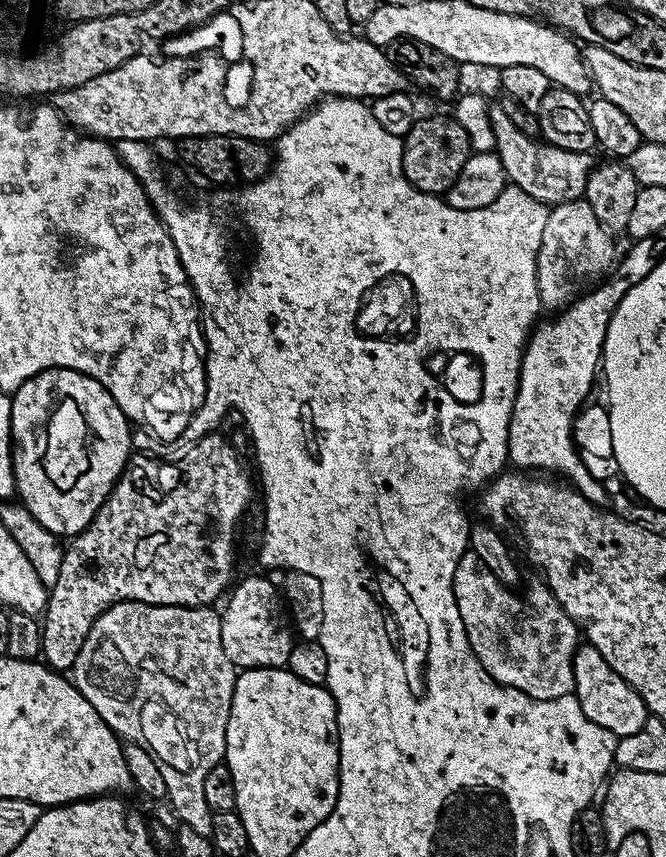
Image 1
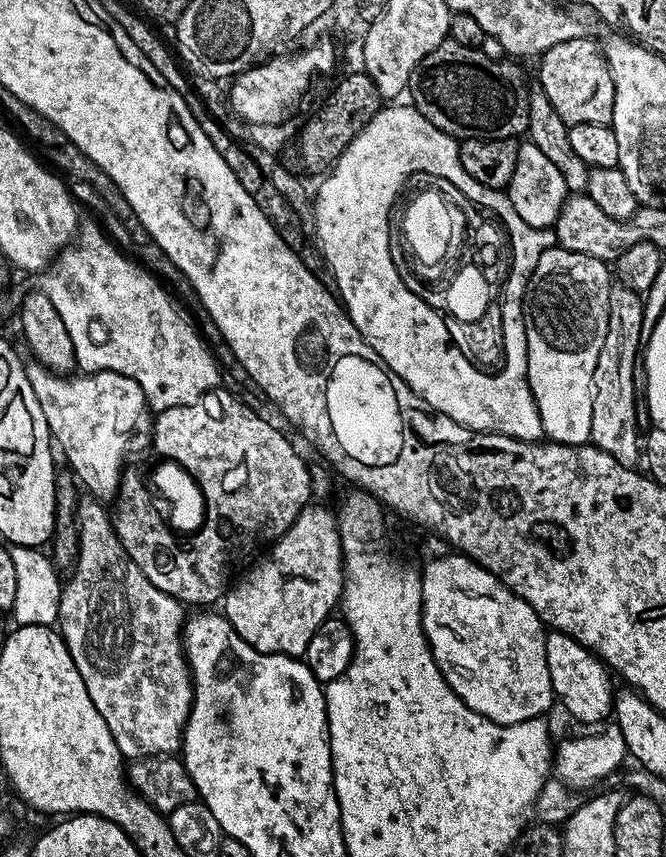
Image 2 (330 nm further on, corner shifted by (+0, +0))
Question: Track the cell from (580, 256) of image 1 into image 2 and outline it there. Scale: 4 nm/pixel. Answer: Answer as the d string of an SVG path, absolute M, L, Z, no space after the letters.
M550 246L540 255L528 279L522 305L522 323L528 347L528 385L542 418L544 436L553 444L586 444L591 441L594 366L598 366L598 354L602 351L602 342L606 342L606 322L610 322L610 290L613 283L613 273L605 261L559 246Z

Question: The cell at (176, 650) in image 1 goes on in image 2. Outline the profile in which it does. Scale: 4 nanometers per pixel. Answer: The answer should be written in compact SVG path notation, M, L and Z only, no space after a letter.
M84 494L81 495L80 501L76 504L76 529L78 530L78 538L80 539L80 549L76 555L76 563L71 569L70 575L67 577L66 583L63 585L60 594L60 614L58 617L58 631L64 637L64 645L70 650L70 658L74 658L74 666L78 666L78 674L82 674L82 682L86 682L86 694L90 694L90 702L94 702L94 710L98 710L98 714L102 714L102 718L106 722L106 726L110 726L110 734L114 738L114 742L118 746L121 757L127 758L129 761L141 759L146 756L170 756L179 753L182 748L182 741L184 738L184 727L188 721L188 715L192 709L192 673L188 670L188 657L184 655L184 642L182 633L184 630L184 621L186 619L186 608L179 600L175 600L172 596L167 596L162 590L158 590L158 586L150 578L146 578L146 574L142 574L142 570L138 570L138 566L130 558L130 554L126 554L126 550L122 546L122 542L116 536L113 517L110 515L103 503L99 500L93 500L91 496Z

